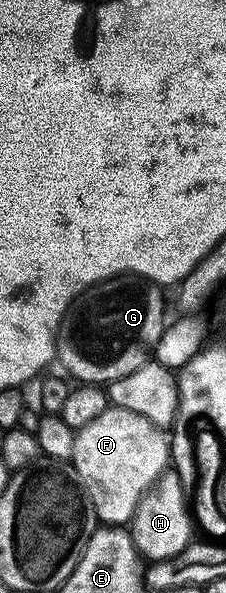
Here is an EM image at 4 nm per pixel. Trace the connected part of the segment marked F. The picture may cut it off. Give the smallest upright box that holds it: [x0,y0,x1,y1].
[70,406,168,525]

